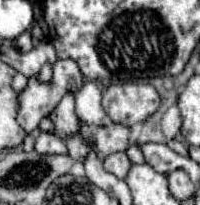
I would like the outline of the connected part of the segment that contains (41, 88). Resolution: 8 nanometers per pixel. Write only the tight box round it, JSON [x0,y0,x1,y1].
[17,59,83,133]

